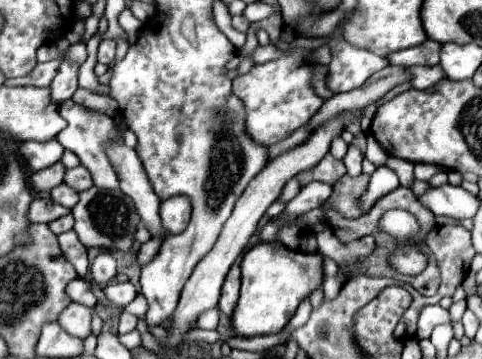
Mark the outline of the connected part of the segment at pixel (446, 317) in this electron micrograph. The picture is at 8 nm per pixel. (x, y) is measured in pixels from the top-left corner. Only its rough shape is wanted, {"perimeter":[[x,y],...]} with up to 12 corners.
{"perimeter":[[440,305],[420,311],[418,337],[430,337],[432,329],[450,323],[450,313]]}

